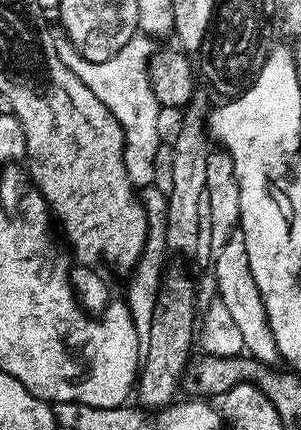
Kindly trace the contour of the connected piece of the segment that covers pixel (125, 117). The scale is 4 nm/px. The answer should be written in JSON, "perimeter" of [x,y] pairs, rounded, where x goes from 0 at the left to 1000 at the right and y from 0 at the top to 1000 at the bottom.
{"perimeter":[[[216,84],[183,88],[189,130],[203,130],[203,149],[336,233],[336,242],[362,263],[385,272],[412,307],[415,400],[429,409],[439,433],[472,437],[505,430],[515,421],[508,409],[508,381],[522,363],[522,344],[535,335],[528,321],[528,263],[535,249],[522,223],[508,223],[508,205],[495,195],[488,151],[522,107],[505,91],[485,84],[452,84],[429,91],[402,121],[389,121],[362,140],[346,144],[299,144],[269,130],[243,112],[243,102]]]}

